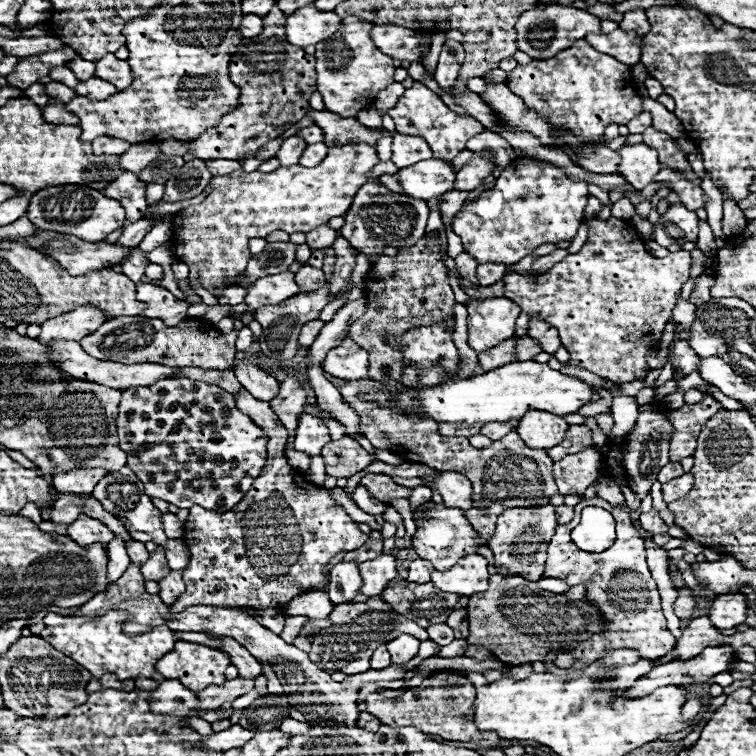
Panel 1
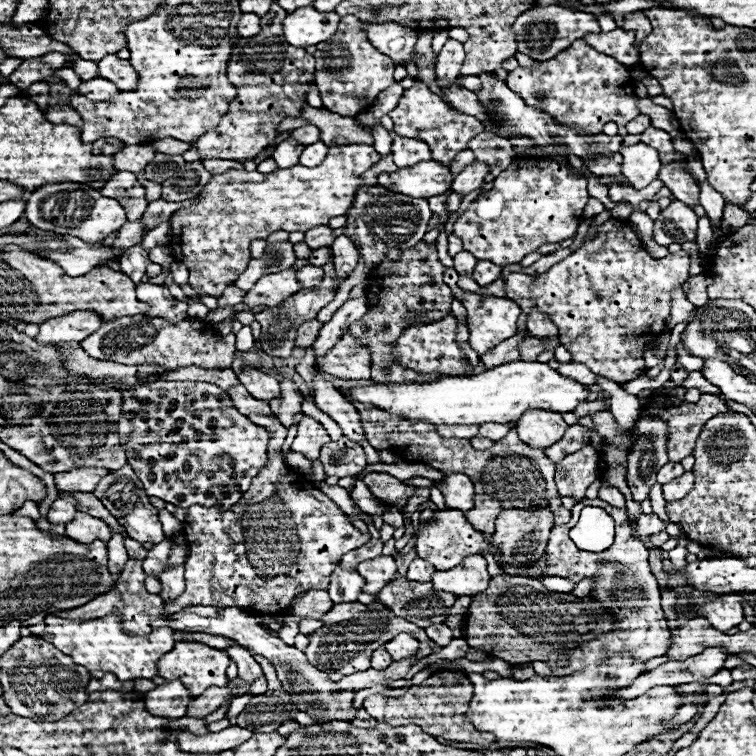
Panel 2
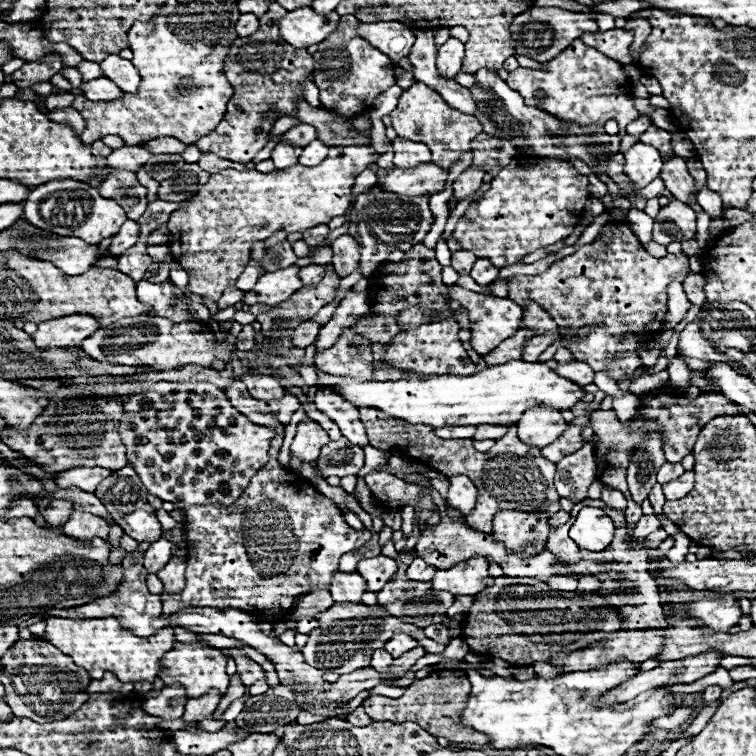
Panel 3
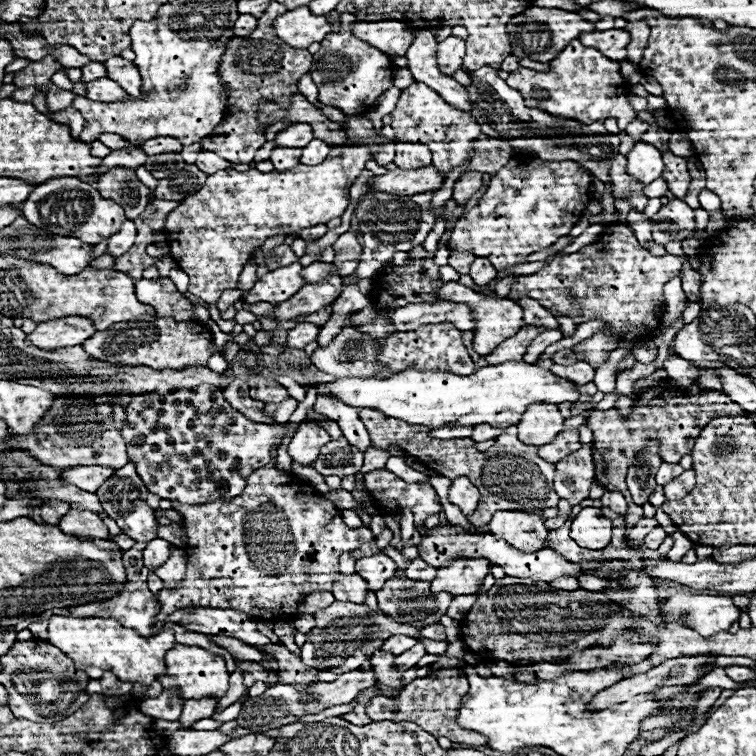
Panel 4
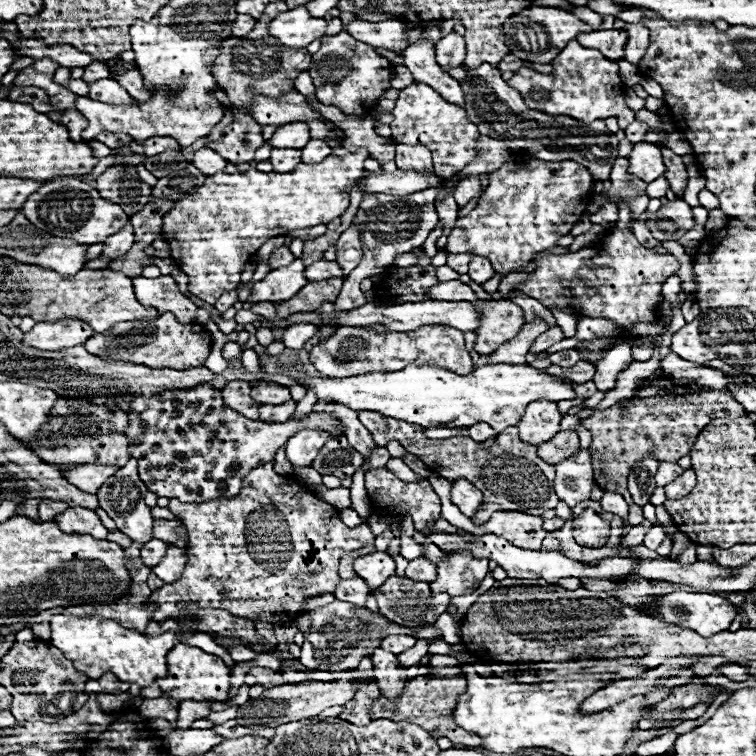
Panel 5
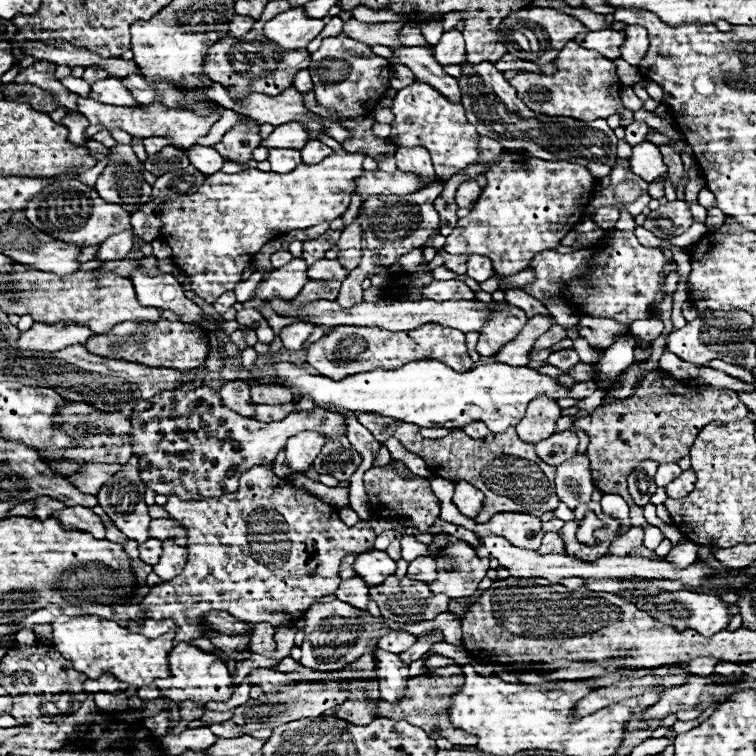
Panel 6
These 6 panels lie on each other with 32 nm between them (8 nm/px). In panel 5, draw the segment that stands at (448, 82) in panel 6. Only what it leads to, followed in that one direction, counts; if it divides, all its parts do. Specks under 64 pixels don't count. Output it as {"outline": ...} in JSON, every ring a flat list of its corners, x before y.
{"outline":[[422,34,422,42,408,46,398,56,404,60,406,68,414,74,416,82,424,82,432,86,438,94,442,94,444,100,456,106,464,106,464,92,458,80,446,74,440,68,440,64,434,60,434,42,430,42,426,34]]}

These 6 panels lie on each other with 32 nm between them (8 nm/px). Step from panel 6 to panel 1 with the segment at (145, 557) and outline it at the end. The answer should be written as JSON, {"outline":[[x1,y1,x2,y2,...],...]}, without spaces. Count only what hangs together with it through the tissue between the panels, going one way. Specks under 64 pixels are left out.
{"outline":[[158,546,150,558,142,564,142,574,146,580,160,580,168,572,168,562,166,562,166,546]]}

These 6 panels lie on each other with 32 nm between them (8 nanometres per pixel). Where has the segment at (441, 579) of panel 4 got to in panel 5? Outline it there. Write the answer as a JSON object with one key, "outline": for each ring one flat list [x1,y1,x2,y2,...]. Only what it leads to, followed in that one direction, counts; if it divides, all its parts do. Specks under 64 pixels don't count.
{"outline":[[454,550,446,560,438,564,438,578,430,584,430,588,434,594,446,592,450,596,466,596,466,594,472,594,480,586,486,574,488,574,486,558,474,558,470,550]]}

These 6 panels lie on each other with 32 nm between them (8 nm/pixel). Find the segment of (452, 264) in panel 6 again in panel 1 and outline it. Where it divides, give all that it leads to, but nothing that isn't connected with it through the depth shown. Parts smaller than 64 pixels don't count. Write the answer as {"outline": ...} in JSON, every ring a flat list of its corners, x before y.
{"outline":[[462,252,462,254,456,256,456,270,458,270,458,274,468,278,468,280,472,280,474,284,478,284,476,282,476,266,478,266,478,262,470,254]]}

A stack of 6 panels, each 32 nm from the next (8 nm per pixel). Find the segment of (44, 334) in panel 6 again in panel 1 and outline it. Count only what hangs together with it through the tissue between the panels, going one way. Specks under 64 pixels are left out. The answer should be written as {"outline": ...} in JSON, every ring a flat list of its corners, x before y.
{"outline":[[80,308,62,316,56,316,42,324,42,332,36,338,40,344,48,344,52,340,76,340,80,342,84,336,96,332,104,324,104,314,92,308]]}

